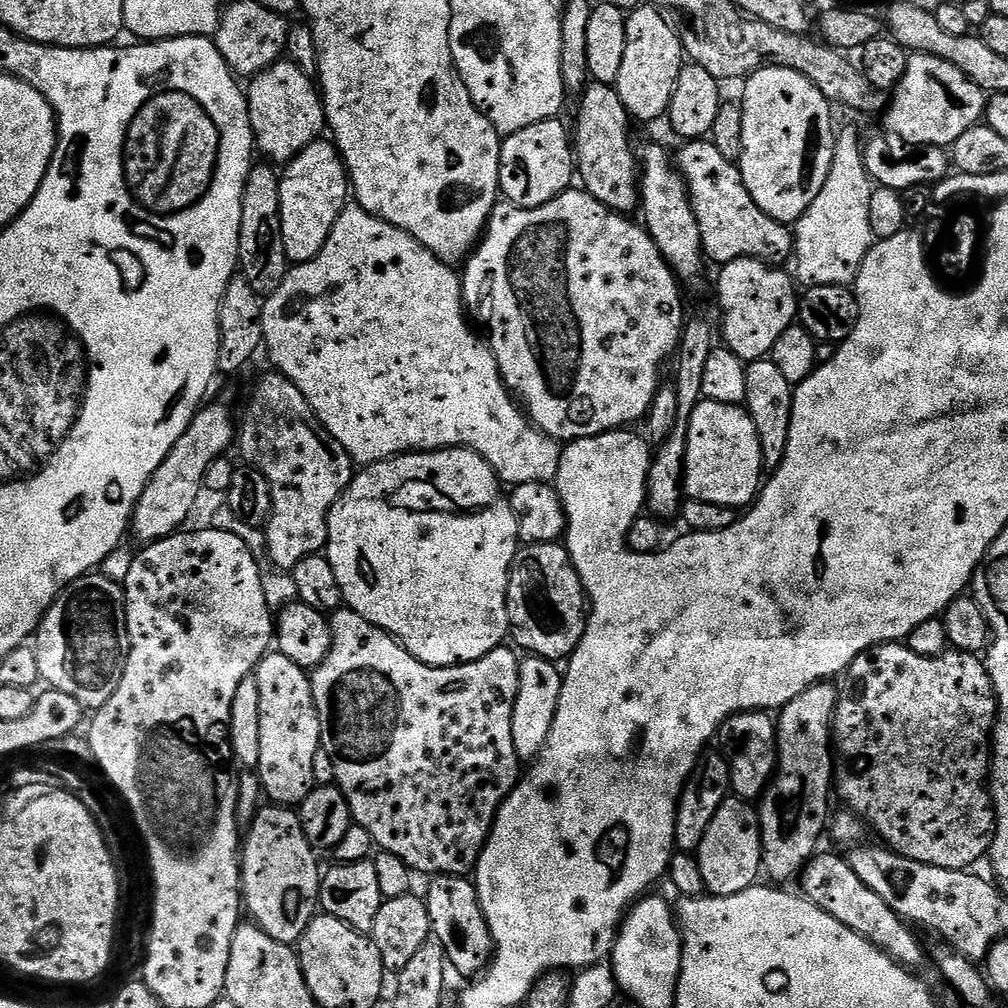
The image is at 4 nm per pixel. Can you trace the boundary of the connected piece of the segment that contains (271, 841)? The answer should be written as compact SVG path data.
M288 806L261 807L247 832L242 844L242 900L246 905L247 915L249 912L252 915L249 917L266 934L270 934L270 938L283 944L295 945L318 912L322 868L316 865L317 853L306 838L299 815Z

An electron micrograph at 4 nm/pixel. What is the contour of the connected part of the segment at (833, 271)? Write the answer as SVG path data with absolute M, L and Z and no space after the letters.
M852 128L839 129L834 146L834 162L818 198L810 202L806 214L794 225L794 276L805 289L814 286L852 286L866 254L872 249L874 237L870 230L870 198L873 179L864 165L862 139Z

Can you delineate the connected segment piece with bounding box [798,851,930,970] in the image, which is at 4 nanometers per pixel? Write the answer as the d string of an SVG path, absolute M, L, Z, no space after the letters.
M823 852L813 856L798 877L798 884L804 887L803 895L812 900L814 906L826 910L830 918L838 918L842 926L850 926L854 934L881 948L891 960L897 960L903 968L920 970L924 963L927 965L930 960L929 953L926 948L924 952L919 938L915 936L917 933L908 921L890 910L890 906L886 906L886 902L882 902L882 898L878 898L878 894L874 894L874 890L870 890L870 886L866 886L866 882L862 882L862 878L854 874L854 870L850 870L843 855L835 856L832 852Z

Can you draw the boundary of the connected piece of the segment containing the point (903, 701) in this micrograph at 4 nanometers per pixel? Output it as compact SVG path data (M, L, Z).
M907 643L880 644L863 652L852 663L846 673L854 683L860 684L860 693L857 696L845 695L836 705L836 718L834 721L834 748L837 753L849 756L852 760L869 760L872 763L872 784L864 776L839 777L838 792L845 800L847 807L857 816L864 819L865 825L872 828L881 836L883 843L894 852L910 858L914 862L922 862L930 866L938 866L946 870L968 870L980 859L987 857L992 850L992 839L996 837L996 810L992 802L990 791L990 773L992 771L992 753L994 751L994 733L998 723L998 701L996 692L992 688L992 679L988 676L988 665L975 652L958 652L949 650L941 656L922 658L922 654L914 654Z

